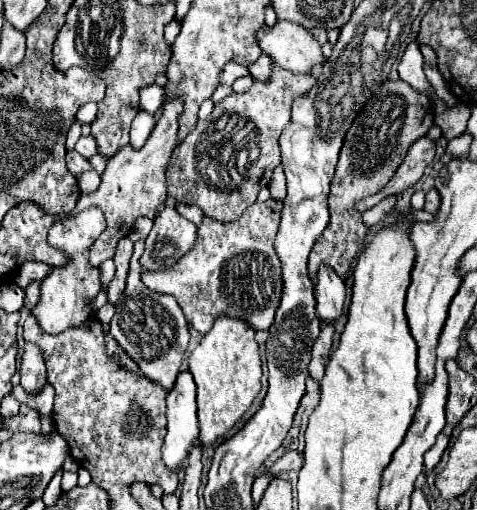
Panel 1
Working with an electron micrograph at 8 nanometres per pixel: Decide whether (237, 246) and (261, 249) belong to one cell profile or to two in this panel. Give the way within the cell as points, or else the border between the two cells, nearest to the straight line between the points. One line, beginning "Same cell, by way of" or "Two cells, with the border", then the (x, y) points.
Same cell, by way of (249, 244)

